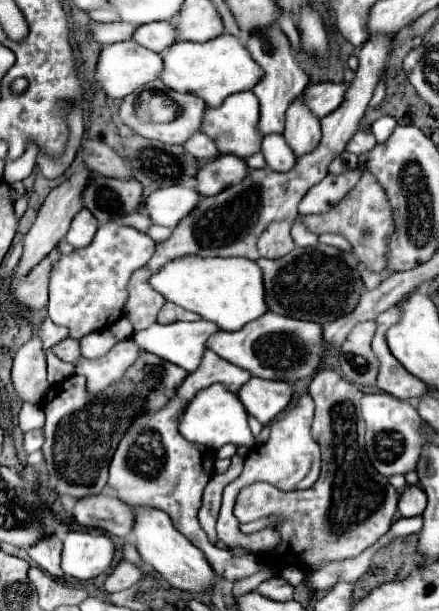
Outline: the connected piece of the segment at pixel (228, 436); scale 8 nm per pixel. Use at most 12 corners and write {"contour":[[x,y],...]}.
{"contour":[[223,384],[201,390],[179,430],[197,444],[253,446],[247,410]]}

